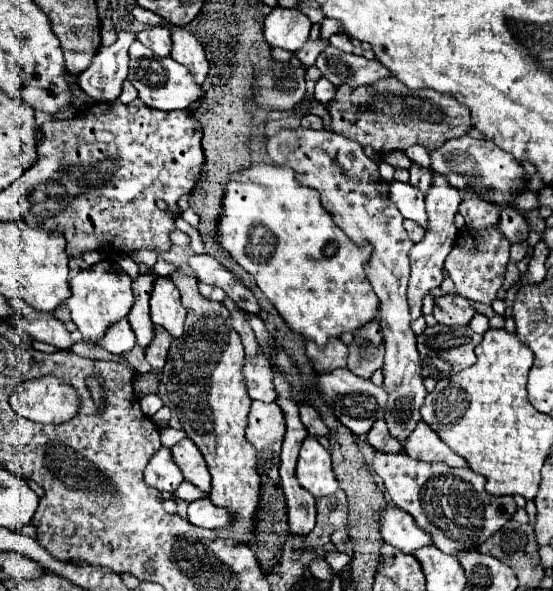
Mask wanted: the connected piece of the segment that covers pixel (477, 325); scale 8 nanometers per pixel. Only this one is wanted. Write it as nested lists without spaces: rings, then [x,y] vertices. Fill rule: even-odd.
[[[476,312],[474,316],[472,316],[472,322],[468,324],[476,334],[484,334],[488,328],[490,328],[490,324],[488,324],[488,318],[484,316],[484,314],[480,314],[480,312]]]

